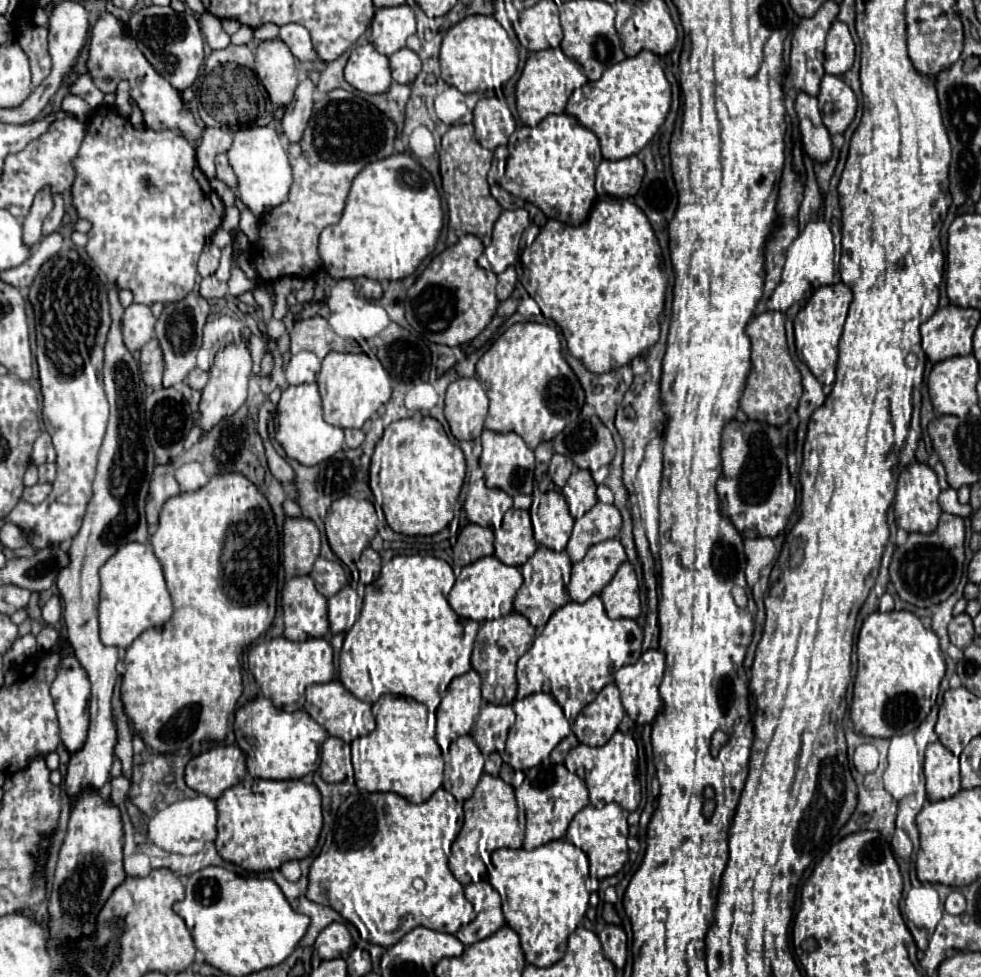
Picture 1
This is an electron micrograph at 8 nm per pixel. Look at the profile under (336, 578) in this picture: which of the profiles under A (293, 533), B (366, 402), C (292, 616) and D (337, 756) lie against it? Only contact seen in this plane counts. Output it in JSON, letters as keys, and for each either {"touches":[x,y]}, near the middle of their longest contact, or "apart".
{"A":{"touches":[313,565]},"B":"apart","C":{"touches":[315,587]},"D":"apart"}

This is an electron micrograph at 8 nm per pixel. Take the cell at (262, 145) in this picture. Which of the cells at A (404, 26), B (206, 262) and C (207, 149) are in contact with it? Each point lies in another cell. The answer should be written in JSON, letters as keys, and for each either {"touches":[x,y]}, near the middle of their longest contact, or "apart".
{"A":"apart","B":"apart","C":{"touches":[231,142]}}

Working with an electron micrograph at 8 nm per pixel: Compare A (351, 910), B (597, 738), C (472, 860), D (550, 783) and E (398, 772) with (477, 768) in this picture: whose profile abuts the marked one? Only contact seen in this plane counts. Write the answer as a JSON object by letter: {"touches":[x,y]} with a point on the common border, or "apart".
{"A":{"touches":[453,796]},"B":"apart","C":{"touches":[474,789]},"D":"apart","E":{"touches":[446,769]}}

